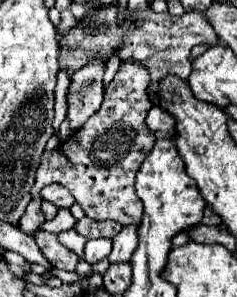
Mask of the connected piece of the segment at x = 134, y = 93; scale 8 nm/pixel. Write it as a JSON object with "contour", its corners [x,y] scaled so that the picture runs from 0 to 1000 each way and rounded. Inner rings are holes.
{"contour":[[[536,199],[477,273],[443,293],[443,333],[426,367],[308,455],[291,475],[257,481],[224,515],[181,522],[181,542],[148,589],[148,623],[131,636],[139,677],[122,684],[105,724],[80,744],[80,771],[148,791],[190,751],[173,717],[165,643],[207,616],[257,616],[291,633],[359,724],[401,744],[494,744],[511,758],[586,758],[603,724],[603,684],[570,650],[570,589],[586,556],[637,508],[654,455],[612,428],[612,387],[637,360],[629,333],[629,239],[595,212]]]}

